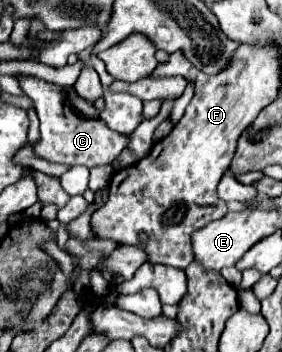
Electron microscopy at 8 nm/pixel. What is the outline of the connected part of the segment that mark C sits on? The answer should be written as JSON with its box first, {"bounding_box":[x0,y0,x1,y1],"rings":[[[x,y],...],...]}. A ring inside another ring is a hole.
{"bounding_box":[20,78,128,166],"rings":[[[20,78],[20,86],[26,92],[28,98],[32,98],[38,118],[40,118],[40,138],[30,144],[34,154],[38,158],[44,158],[54,164],[82,164],[82,166],[100,166],[100,164],[112,164],[112,160],[126,148],[128,134],[120,134],[112,130],[110,126],[104,126],[100,118],[82,118],[74,112],[74,108],[64,102],[64,98],[58,92],[56,84],[48,84],[40,78]]]}

